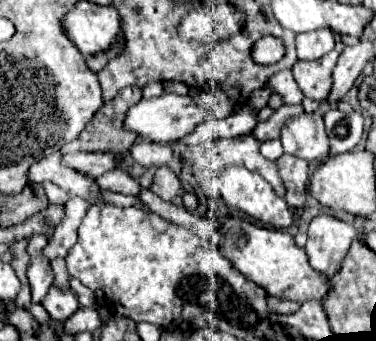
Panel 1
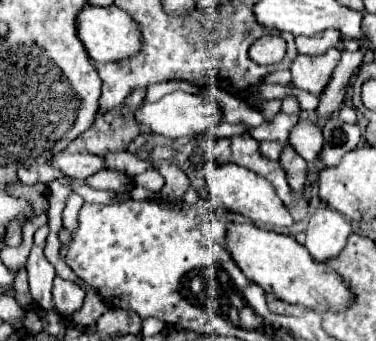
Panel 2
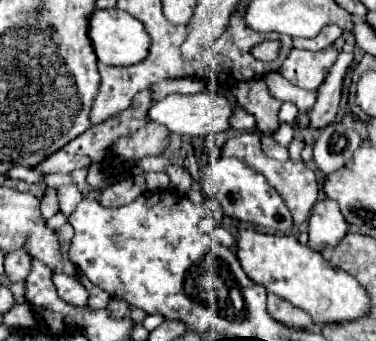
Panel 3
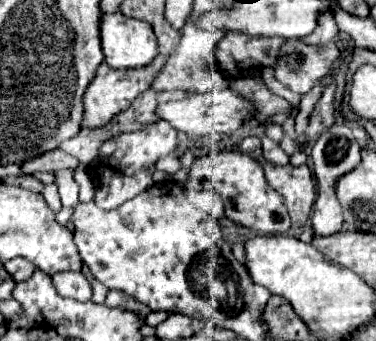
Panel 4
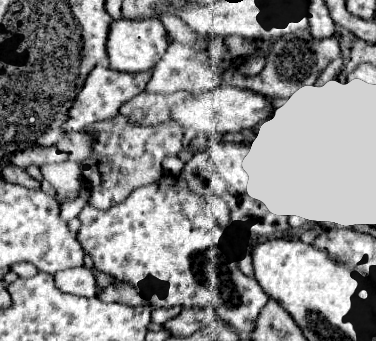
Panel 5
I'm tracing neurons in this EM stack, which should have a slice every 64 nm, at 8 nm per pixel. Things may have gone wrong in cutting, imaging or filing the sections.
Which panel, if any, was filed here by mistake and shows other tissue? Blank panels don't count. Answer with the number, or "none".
none

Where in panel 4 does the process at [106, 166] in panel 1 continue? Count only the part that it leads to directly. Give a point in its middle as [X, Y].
[50, 161]

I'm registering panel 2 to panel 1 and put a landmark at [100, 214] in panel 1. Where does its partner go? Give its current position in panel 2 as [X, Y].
[100, 214]

